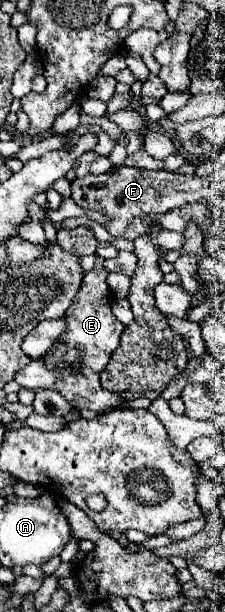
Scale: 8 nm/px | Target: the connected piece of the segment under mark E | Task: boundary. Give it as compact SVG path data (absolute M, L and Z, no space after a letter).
M96 257L94 269L84 275L78 295L74 297L70 311L66 311L66 333L58 341L58 347L54 347L54 351L50 351L46 359L42 359L46 367L54 367L54 375L58 375L58 383L54 385L54 389L76 409L92 409L96 413L118 409L128 401L122 395L106 391L98 385L98 375L102 367L106 367L112 351L120 345L120 335L124 331L124 325L110 311L112 293L106 285L108 271L102 267L102 261L102 257Z

